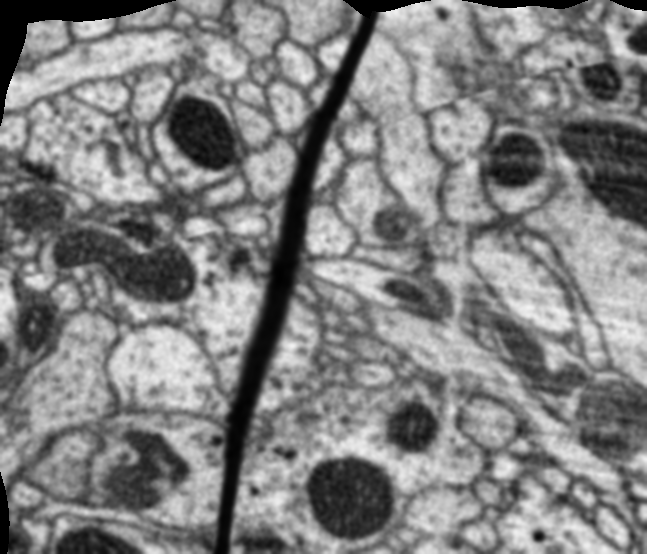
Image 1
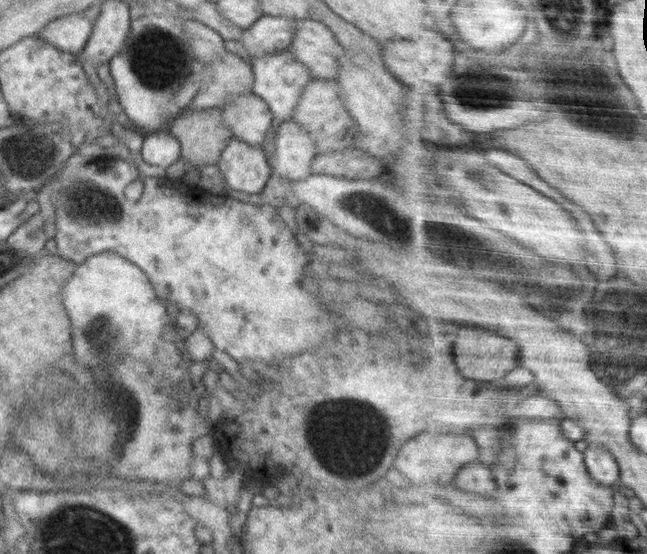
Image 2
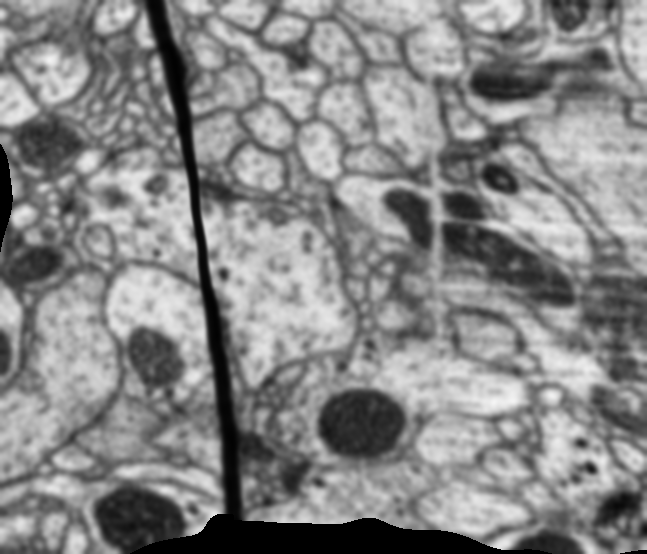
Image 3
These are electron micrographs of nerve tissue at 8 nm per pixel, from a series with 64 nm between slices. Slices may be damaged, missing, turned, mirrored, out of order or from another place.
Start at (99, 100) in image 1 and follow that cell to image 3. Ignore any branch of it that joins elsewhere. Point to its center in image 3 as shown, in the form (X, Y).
(117, 11)

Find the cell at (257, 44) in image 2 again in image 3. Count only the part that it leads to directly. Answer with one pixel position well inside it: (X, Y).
(283, 30)

